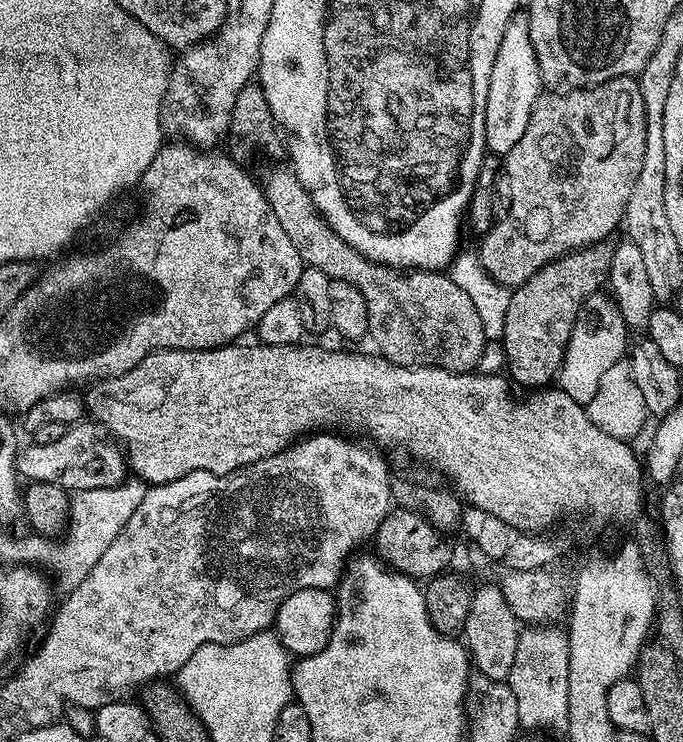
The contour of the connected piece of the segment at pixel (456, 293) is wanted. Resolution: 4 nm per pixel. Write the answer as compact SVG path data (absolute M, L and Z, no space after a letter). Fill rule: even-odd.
M284 168L274 169L262 180L266 202L270 202L274 218L278 218L282 230L286 230L290 242L294 242L294 250L298 250L307 267L322 270L322 274L326 274L331 280L350 282L350 286L354 286L354 290L358 290L358 294L366 298L366 314L370 314L368 336L376 343L375 351L391 364L407 368L441 368L447 372L473 371L480 363L486 339L477 307L469 295L456 286L443 271L422 272L391 268L366 258L361 252L354 250L350 242L342 242L342 238L338 238L338 234L334 234L332 227L324 221L323 214L316 209L310 194L295 172Z

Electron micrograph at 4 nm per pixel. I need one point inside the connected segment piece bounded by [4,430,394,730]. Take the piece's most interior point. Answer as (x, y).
(206, 559)

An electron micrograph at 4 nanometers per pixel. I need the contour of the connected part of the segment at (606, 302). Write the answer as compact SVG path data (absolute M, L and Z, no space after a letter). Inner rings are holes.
M611 295L588 296L574 322L574 330L570 330L570 342L566 346L564 361L558 373L558 387L570 394L574 402L587 406L590 398L598 394L598 382L602 382L606 370L610 370L610 366L614 366L619 360L625 359L630 348L628 335L628 323L616 309L616 301Z

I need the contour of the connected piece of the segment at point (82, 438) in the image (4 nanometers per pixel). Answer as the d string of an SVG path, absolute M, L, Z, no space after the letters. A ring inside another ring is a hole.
M96 422L71 425L64 431L62 438L58 438L58 442L25 443L16 454L16 471L25 481L54 483L69 494L98 490L99 487L118 487L126 480L124 468L126 472L126 460L121 449L105 435L101 425Z

